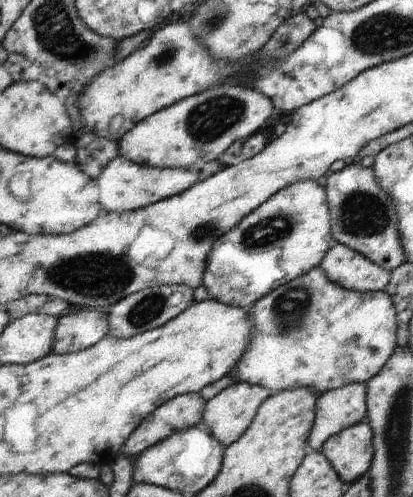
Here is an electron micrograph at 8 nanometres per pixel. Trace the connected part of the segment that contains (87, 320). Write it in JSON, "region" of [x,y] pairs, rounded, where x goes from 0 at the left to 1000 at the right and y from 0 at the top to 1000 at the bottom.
{"region":[[[232,622],[157,630],[140,638],[126,710],[155,714],[228,696],[262,674],[259,632]]]}

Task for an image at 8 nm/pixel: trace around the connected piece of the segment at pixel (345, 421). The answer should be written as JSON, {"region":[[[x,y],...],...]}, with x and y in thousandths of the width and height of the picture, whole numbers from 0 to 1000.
{"region":[[[847,771],[770,793],[743,889],[755,907],[777,907],[794,881],[884,847],[884,791],[886,771]]]}

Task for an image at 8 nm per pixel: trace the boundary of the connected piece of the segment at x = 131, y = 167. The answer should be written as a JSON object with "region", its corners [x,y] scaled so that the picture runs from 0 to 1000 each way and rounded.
{"region":[[[291,312],[274,318],[230,362],[240,386],[235,404],[245,419],[262,427],[305,427],[363,414],[455,382],[479,364],[484,364],[484,346],[477,334],[395,340],[337,332]]]}

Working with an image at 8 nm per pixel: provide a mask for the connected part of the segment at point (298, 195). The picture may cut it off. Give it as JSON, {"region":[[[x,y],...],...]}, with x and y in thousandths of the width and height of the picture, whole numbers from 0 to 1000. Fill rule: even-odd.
{"region":[[[760,362],[705,370],[661,390],[639,410],[596,435],[576,455],[562,459],[552,471],[542,471],[538,479],[528,479],[513,491],[501,523],[504,547],[494,543],[492,551],[492,573],[504,588],[513,596],[523,596],[523,604],[533,604],[535,610],[571,618],[571,588],[581,588],[591,596],[600,596],[600,592],[610,596],[615,588],[625,596],[644,596],[659,584],[668,584],[668,577],[683,575],[685,569],[702,567],[712,559],[741,551],[755,539],[770,537],[785,513],[816,489],[799,471],[799,423],[794,423],[789,398],[787,376]]]}

